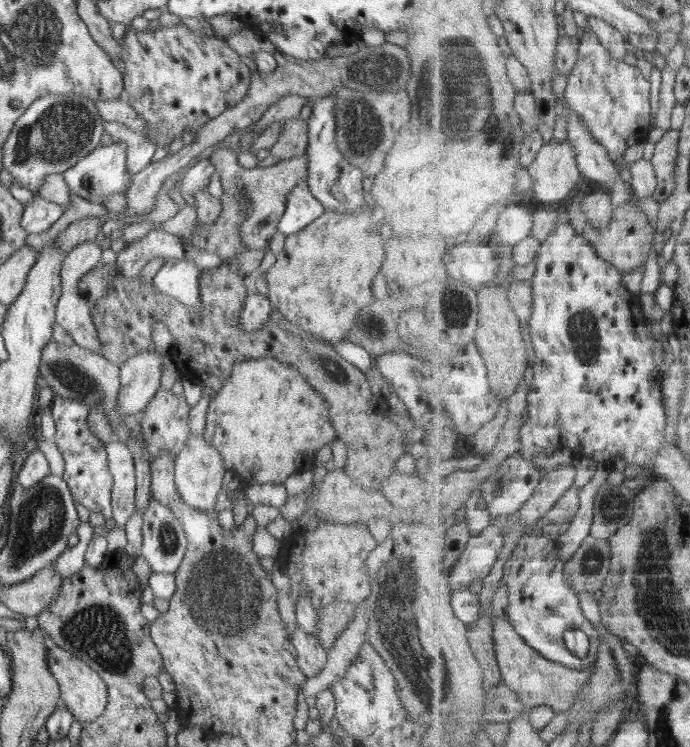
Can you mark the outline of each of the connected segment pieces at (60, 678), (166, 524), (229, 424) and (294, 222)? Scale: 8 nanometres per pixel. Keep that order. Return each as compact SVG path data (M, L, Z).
M55 643L48 644L46 661L48 670L59 685L61 704L73 714L73 720L79 720L82 726L96 720L104 712L108 698L108 689L102 678L89 664Z
M151 498L144 510L142 555L153 572L175 573L187 550L187 539L175 512Z
M248 359L235 364L228 378L225 378L225 382L222 383L218 394L211 400L208 412L206 412L206 429L204 430L205 440L218 450L223 465L226 470L234 470L234 474L240 477L243 483L248 486L252 484L283 484L290 475L297 473L298 471L311 467L314 459L314 454L324 448L326 445L331 445L332 441L336 437L335 429L332 426L329 416L329 405L326 404L326 400L317 392L317 389L312 388L310 383L307 382L302 373L298 372L298 369L290 368L288 363L283 363L278 359Z
M306 179L299 180L286 199L286 209L277 228L286 237L306 228L325 213L321 202L310 192Z

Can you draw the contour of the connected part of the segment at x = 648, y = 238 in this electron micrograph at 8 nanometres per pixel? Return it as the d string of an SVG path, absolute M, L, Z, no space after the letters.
M635 201L630 205L618 207L610 226L597 227L588 224L584 229L584 234L606 260L616 264L625 273L634 271L636 268L644 268L646 260L650 258L648 255L650 248L654 244L654 226L650 222L650 216L642 208L636 206Z

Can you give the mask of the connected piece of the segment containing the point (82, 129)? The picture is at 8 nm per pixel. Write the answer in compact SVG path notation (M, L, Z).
M45 95L44 98L34 100L15 122L6 142L1 147L3 168L6 168L22 186L30 189L32 194L38 194L38 187L48 175L63 173L89 155L96 147L100 147L100 138L104 132L104 120L99 115L95 101L75 95Z

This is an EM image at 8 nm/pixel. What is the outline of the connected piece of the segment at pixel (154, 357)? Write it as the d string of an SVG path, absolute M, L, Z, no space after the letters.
M142 351L120 364L121 387L116 406L120 415L140 415L160 389L162 354Z

